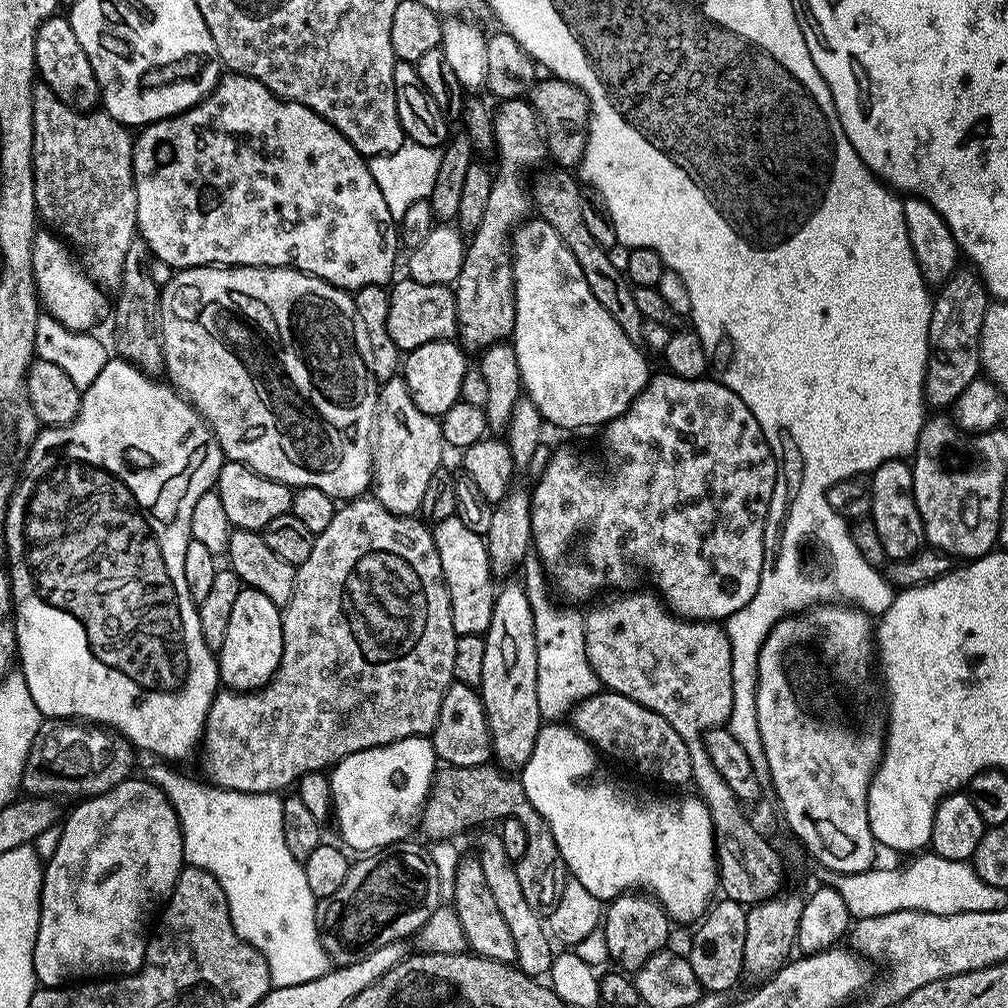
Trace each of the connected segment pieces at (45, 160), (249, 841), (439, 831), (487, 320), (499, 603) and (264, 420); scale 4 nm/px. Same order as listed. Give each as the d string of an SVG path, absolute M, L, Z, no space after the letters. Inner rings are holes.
M43 82L37 83L34 89L34 202L39 219L48 224L53 224L55 235L63 238L70 245L79 267L87 273L93 283L104 290L116 290L120 287L120 275L122 274L122 262L126 262L126 249L130 242L138 234L136 226L136 191L134 190L134 178L132 177L132 142L133 137L129 129L116 121L115 115L108 116L101 110L93 110L89 113L75 112L66 102L62 102Z
M152 762L144 772L145 779L158 786L171 802L180 829L183 832L183 852L187 865L206 869L214 874L230 910L231 925L248 945L254 946L264 958L270 970L273 987L302 985L327 973L332 966L320 937L318 901L307 885L306 872L301 861L294 858L285 842L282 810L284 800L271 792L240 792L204 784L177 772L177 767L166 762Z
M491 763L466 766L465 768L441 767L432 777L432 788L428 792L428 800L424 804L424 811L420 817L419 831L424 831L425 836L430 838L429 841L445 841L456 837L454 835L460 833L464 828L484 820L490 819L493 822L499 822L510 816L518 818L518 822L522 822L523 828L526 829L526 842L528 843L526 854L522 854L522 858L515 861L518 882L522 886L522 894L526 894L526 902L530 902L530 906L537 912L548 914L556 904L559 904L560 895L564 891L566 881L564 859L554 842L554 834L550 830L550 826L542 818L542 814L538 814L538 810L534 810L530 798L526 798L526 790L520 779L509 774L503 767L492 767Z
M527 99L502 100L495 105L492 112L492 133L496 139L495 155L500 155L501 172L492 177L490 198L486 201L486 214L482 214L482 222L478 222L478 230L471 233L464 249L462 270L458 274L454 291L456 309L458 310L458 340L469 353L476 354L489 348L491 344L507 341L514 330L514 314L516 299L514 298L514 274L512 273L512 233L518 225L530 216L530 184L524 181L523 168L532 168L546 160L546 137L542 131L540 119Z
M523 583L504 584L501 588L499 585L484 645L486 659L482 661L482 682L478 691L484 701L484 713L492 735L492 751L505 769L520 770L532 757L534 742L542 727L535 690L538 658L534 614Z
M209 266L207 268L182 268L172 281L160 290L160 337L164 351L164 370L171 384L201 418L208 423L220 450L229 460L252 468L271 480L277 480L293 489L314 486L326 490L334 498L347 502L369 491L372 482L372 450L376 423L377 381L373 380L358 347L358 328L354 323L355 299L345 289L335 288L317 276L307 276L296 268L238 268L235 266Z

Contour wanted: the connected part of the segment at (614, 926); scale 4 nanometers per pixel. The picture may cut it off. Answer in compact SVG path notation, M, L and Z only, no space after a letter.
M628 890L616 897L607 905L602 916L602 929L606 936L606 948L613 961L617 960L619 967L624 970L635 970L648 961L656 952L665 951L668 940L668 924L670 917L665 912L664 907L656 901L656 897L651 894L641 894L636 890Z

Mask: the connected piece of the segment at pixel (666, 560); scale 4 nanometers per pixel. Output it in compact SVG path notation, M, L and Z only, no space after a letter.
M660 370L660 373L658 373L658 374L657 374L657 376L656 376L656 373L655 373L655 375L653 375L653 376L652 376L652 377L651 377L651 379L649 379L649 382L648 382L648 385L646 385L646 387L644 387L644 389L642 389L642 390L641 390L641 391L640 391L640 393L638 393L638 394L637 394L637 396L636 396L636 397L635 397L635 398L634 398L634 402L633 402L633 403L632 403L632 405L630 405L630 406L629 406L629 408L627 408L627 409L626 409L626 411L625 411L625 412L623 412L623 413L622 413L622 415L621 415L621 416L619 416L619 417L618 417L618 418L614 418L614 419L613 419L613 420L612 420L612 421L611 421L611 422L609 422L609 424L605 424L605 425L603 425L603 428L602 428L602 433L603 433L603 432L604 432L604 460L605 460L605 462L606 462L606 463L608 463L608 469L606 469L606 470L605 470L605 472L604 472L604 476L599 476L599 474L598 474L598 473L596 473L596 472L595 472L595 470L594 470L594 469L592 469L592 464L591 464L591 462L590 462L590 461L588 461L588 460L583 460L583 458L582 458L582 457L580 457L580 456L579 456L579 454L578 454L578 453L576 453L576 452L575 452L575 450L574 450L574 449L572 449L572 448L560 448L560 449L558 449L558 450L557 450L557 452L556 452L556 449L555 449L555 451L553 451L553 452L552 452L552 453L551 453L551 455L549 455L549 458L548 458L548 464L547 464L547 465L546 465L546 466L545 466L545 467L544 467L544 470L543 470L543 472L541 472L541 473L539 473L539 476L538 476L538 479L537 479L537 480L540 480L540 481L538 481L538 482L537 482L537 484L536 484L536 489L535 489L535 488L534 488L534 487L533 487L533 488L532 488L532 489L531 489L531 492L530 492L530 495L531 495L531 497L532 497L532 543L533 543L533 545L534 545L534 552L535 552L535 555L537 555L537 556L539 556L539 558L540 558L540 564L541 564L541 565L542 565L542 566L543 566L543 567L544 567L544 574L545 574L545 577L547 577L547 579L548 579L548 580L549 580L549 581L551 581L551 583L552 583L552 584L553 584L553 585L554 585L554 588L557 588L557 590L558 590L558 591L560 591L560 592L561 592L561 594L562 594L562 595L564 595L564 596L565 596L565 598L566 598L566 599L568 599L568 600L565 600L565 601L568 601L568 602L574 602L574 601L570 601L570 600L588 600L588 599L590 599L590 598L591 598L591 596L592 596L592 595L594 595L594 594L595 594L595 592L600 592L600 591L602 591L602 590L603 590L603 588L616 588L616 589L612 589L612 590L624 590L624 589L627 589L627 588L624 588L624 587L626 587L626 586L627 586L627 584L628 584L628 580L632 580L632 579L634 579L634 578L635 578L635 576L636 576L636 572L635 572L635 570L634 570L634 569L632 569L632 568L628 568L628 564L633 564L633 566L634 566L634 567L636 567L636 568L641 568L641 570L642 570L642 571L644 571L644 572L649 572L649 574L650 574L650 575L652 575L652 580L653 580L653 582L654 582L654 583L656 583L656 585L654 585L654 588L655 588L655 591L656 591L656 592L657 592L657 593L658 593L658 595L659 595L659 597L660 597L660 599L661 599L661 600L663 600L663 601L664 601L664 603L665 603L665 605L666 605L666 607L667 607L667 609L668 609L668 611L669 611L669 612L671 612L671 613L672 613L672 615L673 615L673 616L681 616L681 617L682 617L682 619L684 619L684 620L702 620L702 621L705 621L705 622L724 622L724 621L727 621L727 619L728 619L728 617L729 617L729 616L732 616L732 615L733 615L733 614L735 614L735 612L737 612L737 611L738 611L738 610L742 610L742 606L746 606L746 605L747 605L747 604L748 604L748 603L749 603L749 602L750 602L750 598L754 598L754 594L755 594L755 593L756 593L756 591L757 591L757 590L758 590L758 582L759 582L759 581L760 581L760 579L761 579L761 578L762 578L762 566L763 566L763 565L764 565L764 531L765 531L765 530L766 530L766 526L767 526L767 525L768 525L768 507L769 507L769 506L770 506L770 498L771 498L771 497L772 497L772 495L773 495L773 494L774 494L774 486L775 486L775 485L776 485L776 459L775 459L775 458L774 458L774 454L773 454L773 453L772 453L772 451L771 451L771 450L770 450L770 446L769 446L769 445L768 445L768 443L767 443L767 442L766 442L766 438L765 438L765 437L764 437L764 435L763 435L763 434L762 434L762 426L758 426L758 418L754 418L754 414L750 414L750 406L746 406L746 402L742 402L742 398L738 398L738 394L734 394L734 390L730 390L730 389L729 389L729 388L728 388L728 387L727 387L727 386L726 386L726 385L724 385L724 384L721 384L721 383L720 383L720 381L719 381L719 380L717 380L717 379L715 379L715 378L705 378L705 379L702 379L702 380L687 380L687 379L686 379L686 378L678 378L678 377L677 377L677 376L674 376L674 375L672 375L672 373L671 373L671 372L669 372L669 371L667 371L667 370Z

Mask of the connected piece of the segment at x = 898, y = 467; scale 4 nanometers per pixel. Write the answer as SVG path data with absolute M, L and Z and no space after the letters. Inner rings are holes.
M891 460L871 473L872 511L870 519L878 538L882 538L882 550L889 561L905 560L925 547L924 527L918 514L916 499L912 493L912 469L904 460Z

